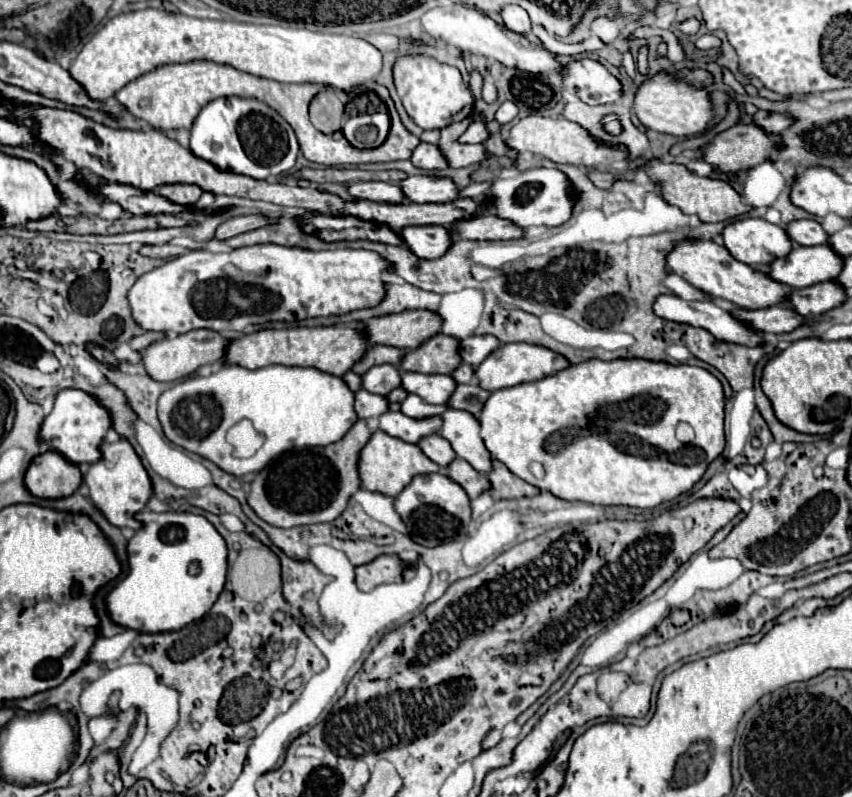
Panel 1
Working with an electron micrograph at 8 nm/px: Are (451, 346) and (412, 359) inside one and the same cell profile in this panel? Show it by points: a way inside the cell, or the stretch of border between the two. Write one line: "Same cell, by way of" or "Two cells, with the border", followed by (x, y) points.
Same cell, by way of (434, 354)

